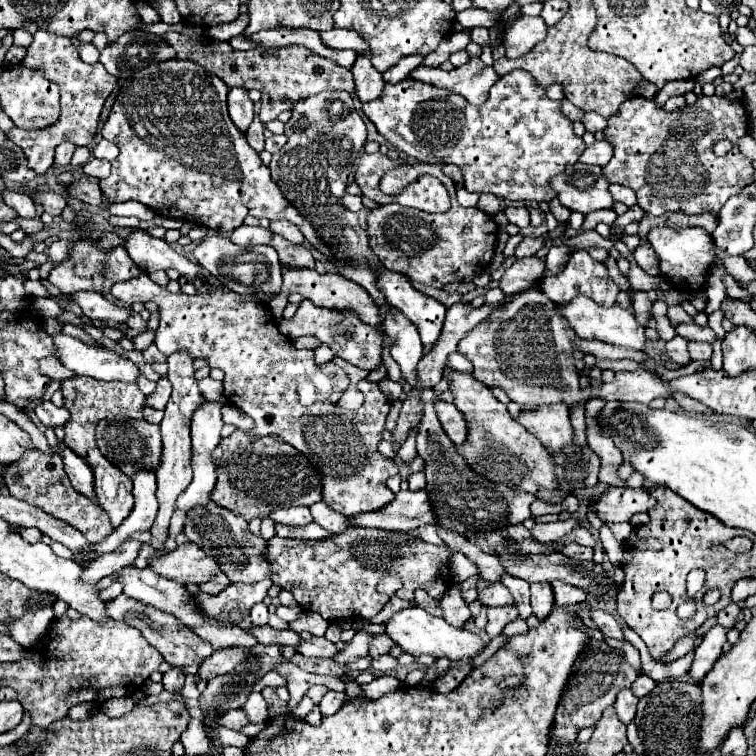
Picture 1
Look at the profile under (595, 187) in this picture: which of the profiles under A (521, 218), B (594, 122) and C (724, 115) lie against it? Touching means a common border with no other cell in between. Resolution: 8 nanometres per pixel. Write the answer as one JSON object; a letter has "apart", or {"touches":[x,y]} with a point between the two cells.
{"A":"apart","B":"apart","C":{"touches":[604,176]}}

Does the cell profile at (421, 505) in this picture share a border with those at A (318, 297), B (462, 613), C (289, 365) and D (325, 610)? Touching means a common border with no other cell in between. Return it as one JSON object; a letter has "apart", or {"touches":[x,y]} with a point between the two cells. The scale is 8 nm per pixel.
{"A":"apart","B":"apart","C":{"touches":[375,510]},"D":{"touches":[382,528]}}

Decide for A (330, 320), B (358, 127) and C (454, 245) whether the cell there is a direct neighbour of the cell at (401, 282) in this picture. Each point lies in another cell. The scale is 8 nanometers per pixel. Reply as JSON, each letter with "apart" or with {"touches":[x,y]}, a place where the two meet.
{"A":"apart","B":{"touches":[398,309]},"C":{"touches":[396,270]}}

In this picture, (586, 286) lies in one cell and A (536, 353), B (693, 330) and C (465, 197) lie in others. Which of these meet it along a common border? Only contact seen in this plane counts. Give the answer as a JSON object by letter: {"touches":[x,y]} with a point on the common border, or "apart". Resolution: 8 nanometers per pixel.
{"A":{"touches":[546,295]},"B":"apart","C":"apart"}

